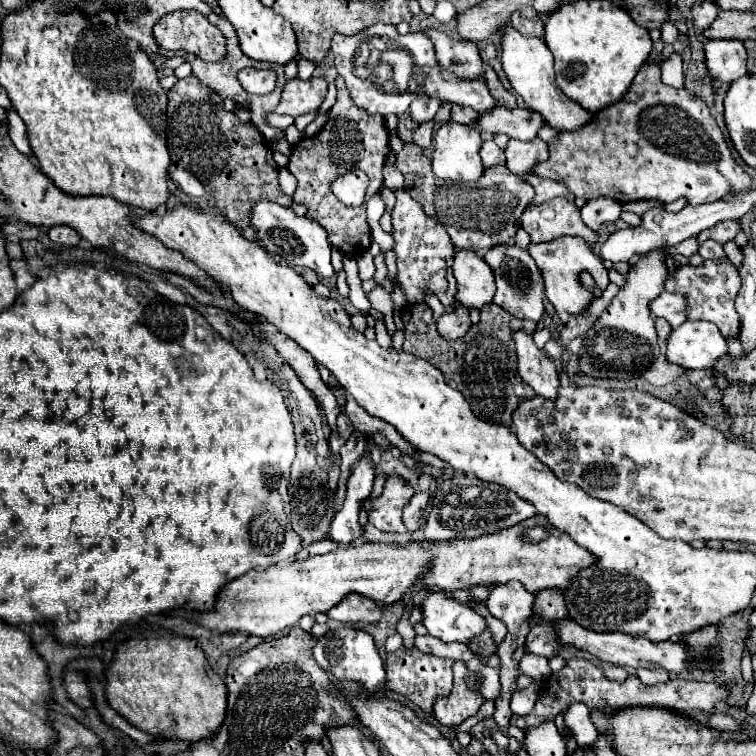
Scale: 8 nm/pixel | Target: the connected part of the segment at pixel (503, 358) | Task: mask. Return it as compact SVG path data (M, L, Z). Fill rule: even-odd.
M426 304L404 306L402 318L406 324L404 328L406 340L404 340L402 350L422 360L428 360L432 366L440 368L446 384L464 394L472 412L480 420L490 422L490 424L510 426L512 414L516 412L518 404L534 396L534 392L530 394L528 384L524 384L524 380L518 380L518 364L516 364L516 348L512 342L512 332L514 330L534 332L536 322L518 320L516 324L512 314L504 312L496 304L486 304L482 308L480 322L474 324L462 340L444 340L438 336L436 328L432 326L434 324L432 310Z

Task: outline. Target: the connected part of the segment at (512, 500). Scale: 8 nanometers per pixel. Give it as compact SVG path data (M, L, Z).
M454 476L452 480L446 480L440 490L434 494L434 498L428 504L428 524L420 534L412 534L412 542L426 542L426 540L452 540L452 538L476 538L500 532L504 528L510 528L530 516L536 514L536 508L528 502L516 496L516 492L482 482L474 476Z

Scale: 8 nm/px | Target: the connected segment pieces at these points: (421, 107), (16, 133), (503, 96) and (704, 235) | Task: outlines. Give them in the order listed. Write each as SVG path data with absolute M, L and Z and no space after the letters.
M418 96L418 98L410 104L410 108L408 108L410 118L412 118L414 122L418 122L418 124L428 122L428 120L434 118L436 110L440 108L440 104L442 104L440 100L434 100L434 98L428 98L428 96Z
M6 110L6 116L8 116L8 136L10 136L10 140L12 140L12 144L22 152L22 154L26 154L26 156L30 156L32 158L32 150L30 150L30 144L28 144L28 140L26 140L26 126L24 126L24 122L16 116L16 112L14 110Z
M490 66L484 68L484 76L482 76L482 78L484 78L488 90L492 92L492 98L496 100L496 106L504 106L504 108L514 108L514 106L516 106L516 98L514 98L514 94L508 92L508 90L500 84L496 72L494 72Z
M720 222L720 224L716 224L716 226L712 226L712 228L704 230L704 232L700 232L696 236L696 240L698 240L698 244L702 244L706 240L716 240L720 244L726 244L726 242L734 240L734 236L738 232L740 232L740 222Z

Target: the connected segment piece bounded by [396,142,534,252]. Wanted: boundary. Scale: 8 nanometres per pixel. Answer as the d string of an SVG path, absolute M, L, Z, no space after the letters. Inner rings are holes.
M408 142L396 154L396 168L404 174L404 190L422 206L424 214L442 224L452 238L452 244L462 250L490 250L496 244L510 242L520 226L524 208L534 198L534 188L514 176L506 166L484 168L476 184L448 184L436 178L430 166L430 156L418 144Z

